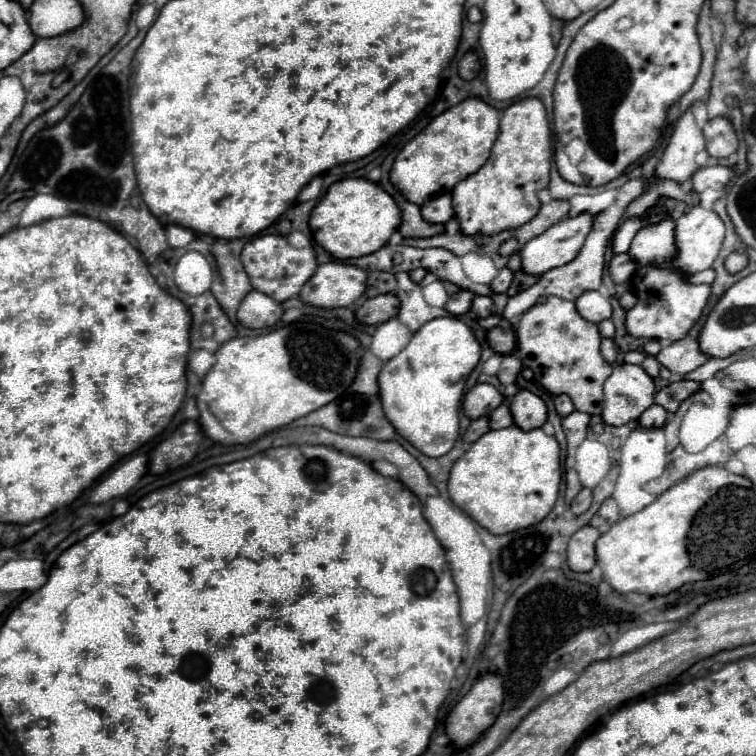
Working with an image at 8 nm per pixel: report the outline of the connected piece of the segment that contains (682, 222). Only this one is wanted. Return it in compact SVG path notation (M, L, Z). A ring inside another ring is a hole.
M701 205L691 207L691 211L687 211L675 225L675 247L677 247L677 255L671 261L661 263L661 267L667 269L675 269L683 275L693 275L697 271L705 271L713 265L719 249L721 249L721 241L725 235L725 225L723 221L717 217L717 213L703 209Z

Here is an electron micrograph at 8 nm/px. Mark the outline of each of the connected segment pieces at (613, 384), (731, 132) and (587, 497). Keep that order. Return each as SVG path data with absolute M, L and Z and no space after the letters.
M617 365L603 385L605 407L603 421L607 425L627 425L653 405L653 379L639 365Z
M723 117L711 119L703 127L703 135L705 135L707 153L711 157L715 157L715 159L725 159L725 157L729 157L729 155L733 155L737 151L737 135L735 135L735 129Z
M581 489L577 493L577 497L573 499L571 503L571 513L577 517L577 515L583 515L591 505L591 489Z

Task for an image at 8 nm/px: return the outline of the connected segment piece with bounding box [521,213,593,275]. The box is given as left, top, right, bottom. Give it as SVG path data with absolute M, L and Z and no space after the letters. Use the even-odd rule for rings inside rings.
M587 213L563 217L521 249L521 271L525 275L543 275L549 269L569 263L581 249L591 223L593 215Z

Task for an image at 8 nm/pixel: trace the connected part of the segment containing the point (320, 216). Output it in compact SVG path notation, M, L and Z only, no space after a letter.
M341 179L327 189L323 199L311 211L309 229L311 229L315 243L321 245L331 257L335 257L335 259L357 259L357 257L371 255L371 253L379 251L389 241L391 233L397 231L399 221L401 221L401 213L399 213L397 203L377 183L371 183L367 179Z

